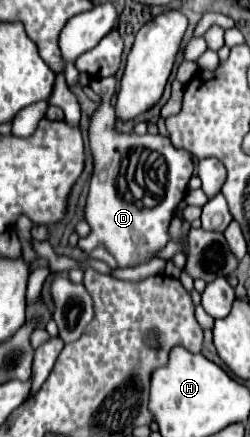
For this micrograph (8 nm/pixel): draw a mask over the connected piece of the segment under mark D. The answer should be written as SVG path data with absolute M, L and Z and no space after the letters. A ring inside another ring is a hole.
M114 76L92 80L90 87L101 97L101 106L93 114L89 128L95 170L87 196L85 220L91 226L91 234L81 238L77 248L89 254L95 246L103 244L115 256L119 268L137 266L147 262L153 252L161 250L171 240L169 224L177 204L185 198L187 182L193 174L193 160L189 152L173 148L171 140L165 136L119 134L115 130L115 110L111 108L111 99L117 92ZM127 168L133 168L135 176L129 174ZM121 178L125 188L119 186Z

